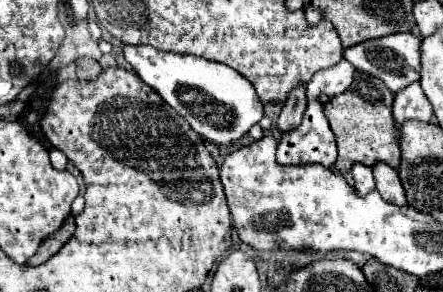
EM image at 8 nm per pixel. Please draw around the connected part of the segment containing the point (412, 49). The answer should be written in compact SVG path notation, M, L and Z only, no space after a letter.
M398 33L398 35L388 35L386 39L372 39L372 41L360 43L358 47L348 47L344 55L358 71L364 71L372 77L382 79L384 85L392 93L396 93L420 79L420 45L422 45L422 39L418 39L416 35Z

